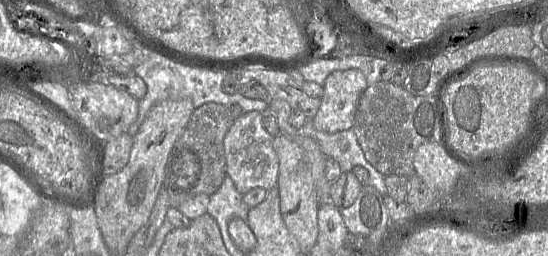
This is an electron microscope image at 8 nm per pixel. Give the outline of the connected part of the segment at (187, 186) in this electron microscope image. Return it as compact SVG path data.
M209 102L194 109L184 131L176 141L167 165L163 189L170 198L170 207L178 208L185 200L198 194L214 194L227 176L224 138L235 119L244 112L238 104L221 105Z

